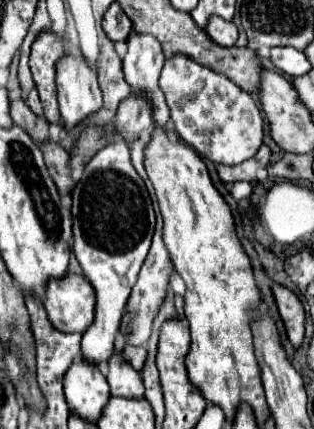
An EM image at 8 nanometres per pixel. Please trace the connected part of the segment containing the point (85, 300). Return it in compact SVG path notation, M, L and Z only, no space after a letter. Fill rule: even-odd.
M73 273L49 279L43 305L55 329L63 333L83 333L89 327L89 321L93 321L93 287L83 275Z

